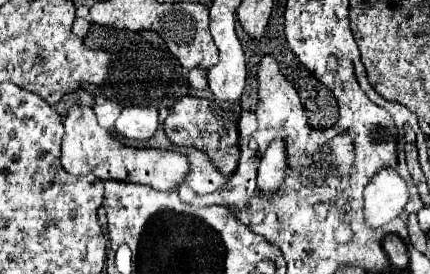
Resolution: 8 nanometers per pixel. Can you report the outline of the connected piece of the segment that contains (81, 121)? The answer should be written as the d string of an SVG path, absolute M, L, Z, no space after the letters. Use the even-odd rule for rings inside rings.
M74 103L64 121L64 139L62 139L62 167L72 175L94 173L102 181L126 181L126 183L142 183L150 185L158 191L170 191L182 185L190 171L188 155L178 151L162 151L162 149L134 149L116 141L108 129L100 127L92 107Z

